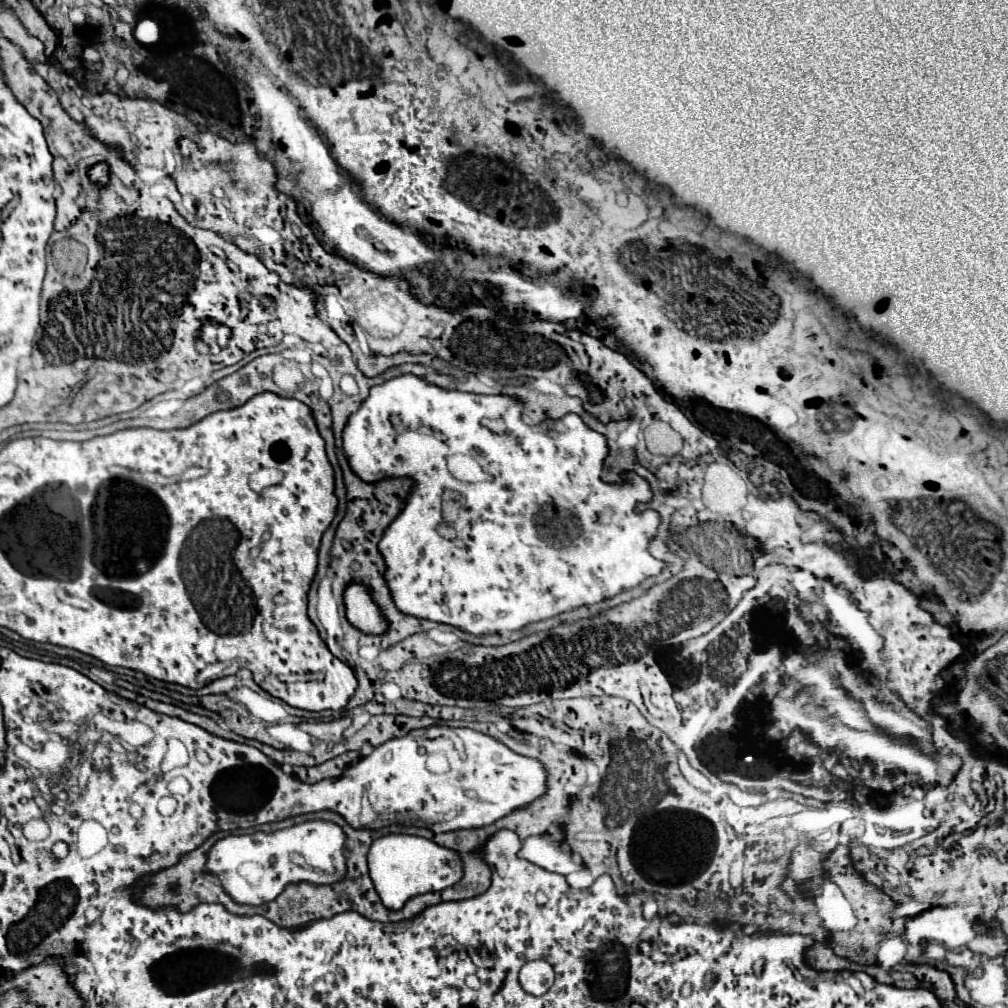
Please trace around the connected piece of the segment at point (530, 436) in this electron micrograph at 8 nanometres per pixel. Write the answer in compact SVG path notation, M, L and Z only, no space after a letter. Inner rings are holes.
M408 374L370 388L370 396L360 410L350 416L342 434L342 448L352 472L368 484L398 478L396 474L412 476L416 482L404 514L392 522L378 544L388 566L386 582L400 612L446 622L472 634L512 632L576 606L600 602L624 588L638 586L648 576L660 574L664 564L646 550L660 516L654 510L634 512L638 502L650 502L652 498L648 482L640 476L632 476L632 482L622 486L602 482L602 462L608 454L606 438L586 428L576 414L566 414L562 420L546 420L540 426L526 426L520 412L522 404L510 396L442 390ZM488 426L498 426L498 432L492 432ZM550 428L558 430L556 438L544 434ZM440 434L460 434L460 450L454 450L454 442L446 442ZM450 454L478 458L482 470L492 480L478 484L456 482L446 466ZM450 506L456 506L458 512L452 522L456 530L452 540L438 534L438 526Z

